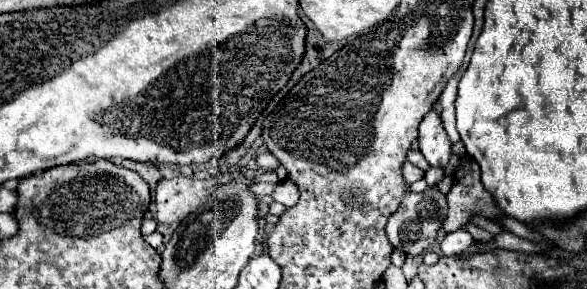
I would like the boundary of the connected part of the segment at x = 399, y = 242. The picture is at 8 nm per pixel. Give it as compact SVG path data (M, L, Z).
M427 187L423 193L407 193L397 209L397 213L387 223L387 235L393 247L403 249L409 257L421 255L437 239L441 223L447 215L447 197L437 191L437 187Z

